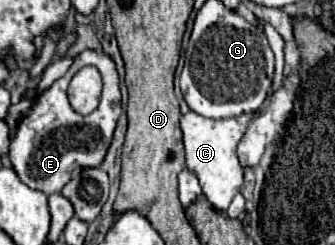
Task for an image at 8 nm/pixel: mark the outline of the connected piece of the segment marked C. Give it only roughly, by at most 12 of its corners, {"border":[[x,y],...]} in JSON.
{"border":[[253,114],[181,116],[185,166],[219,212],[243,184]]}

